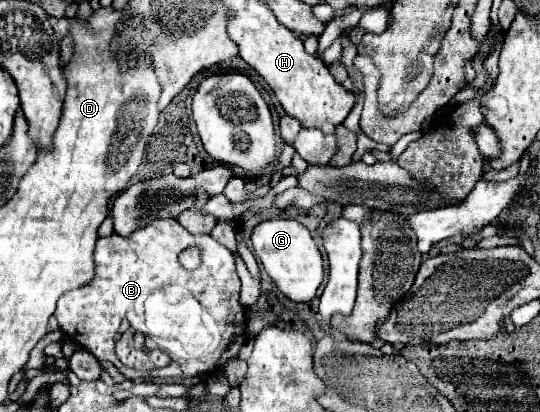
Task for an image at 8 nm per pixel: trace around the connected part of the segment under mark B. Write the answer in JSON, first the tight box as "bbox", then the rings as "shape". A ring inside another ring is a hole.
{"bbox":[54,218,248,380],"shape":[[[156,218],[156,220],[152,220],[148,226],[144,226],[144,228],[140,228],[140,230],[134,230],[128,238],[118,236],[118,234],[112,234],[112,236],[106,236],[106,238],[98,238],[96,252],[94,252],[94,260],[96,260],[96,276],[94,276],[94,280],[92,280],[90,284],[82,286],[82,288],[78,288],[78,290],[72,290],[72,292],[64,294],[64,296],[58,300],[58,308],[56,308],[54,316],[56,316],[56,320],[58,320],[60,328],[62,328],[62,332],[64,332],[66,336],[70,336],[74,342],[78,342],[82,348],[90,350],[98,360],[106,360],[106,362],[116,364],[118,370],[120,370],[126,378],[134,380],[134,378],[138,378],[138,376],[142,376],[142,378],[188,378],[188,376],[198,376],[198,374],[210,374],[212,370],[224,368],[230,360],[234,360],[234,358],[238,356],[242,344],[246,342],[246,320],[248,320],[246,308],[240,304],[240,278],[238,278],[238,274],[236,274],[236,266],[234,266],[234,256],[232,256],[232,252],[230,252],[228,248],[224,248],[220,242],[216,242],[212,236],[194,236],[194,234],[188,234],[188,230],[184,230],[184,226],[180,226],[180,222],[174,220],[174,218],[166,218],[166,220]],[[186,248],[198,248],[198,250],[200,250],[200,266],[198,266],[198,270],[184,270],[184,266],[180,264],[178,254],[184,252]],[[122,320],[128,320],[132,328],[142,330],[144,336],[146,336],[146,340],[148,340],[148,346],[160,348],[162,352],[166,352],[166,354],[170,356],[172,362],[170,362],[166,368],[156,368],[156,370],[148,370],[148,372],[130,370],[130,368],[122,366],[122,362],[120,362],[118,356],[114,354],[114,330],[120,328]]]}

